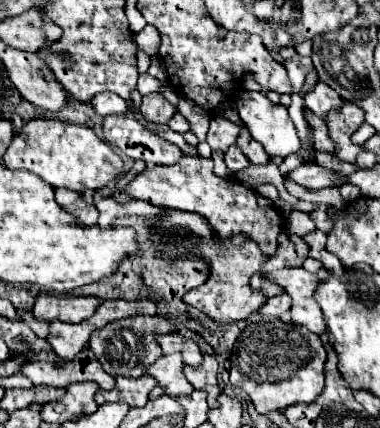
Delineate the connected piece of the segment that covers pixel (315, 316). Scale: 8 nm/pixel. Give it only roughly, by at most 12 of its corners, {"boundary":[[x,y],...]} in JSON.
{"boundary":[[304,268],[270,272],[268,280],[292,296],[292,322],[326,334],[316,284],[324,274]]}

